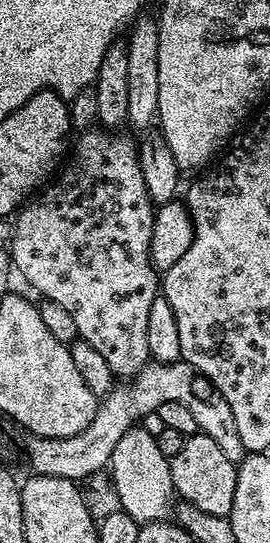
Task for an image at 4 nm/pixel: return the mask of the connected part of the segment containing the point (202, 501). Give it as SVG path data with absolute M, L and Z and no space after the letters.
M199 431L185 436L178 455L170 458L170 479L175 496L215 517L229 518L231 515L236 469L237 462L226 459L218 443Z

